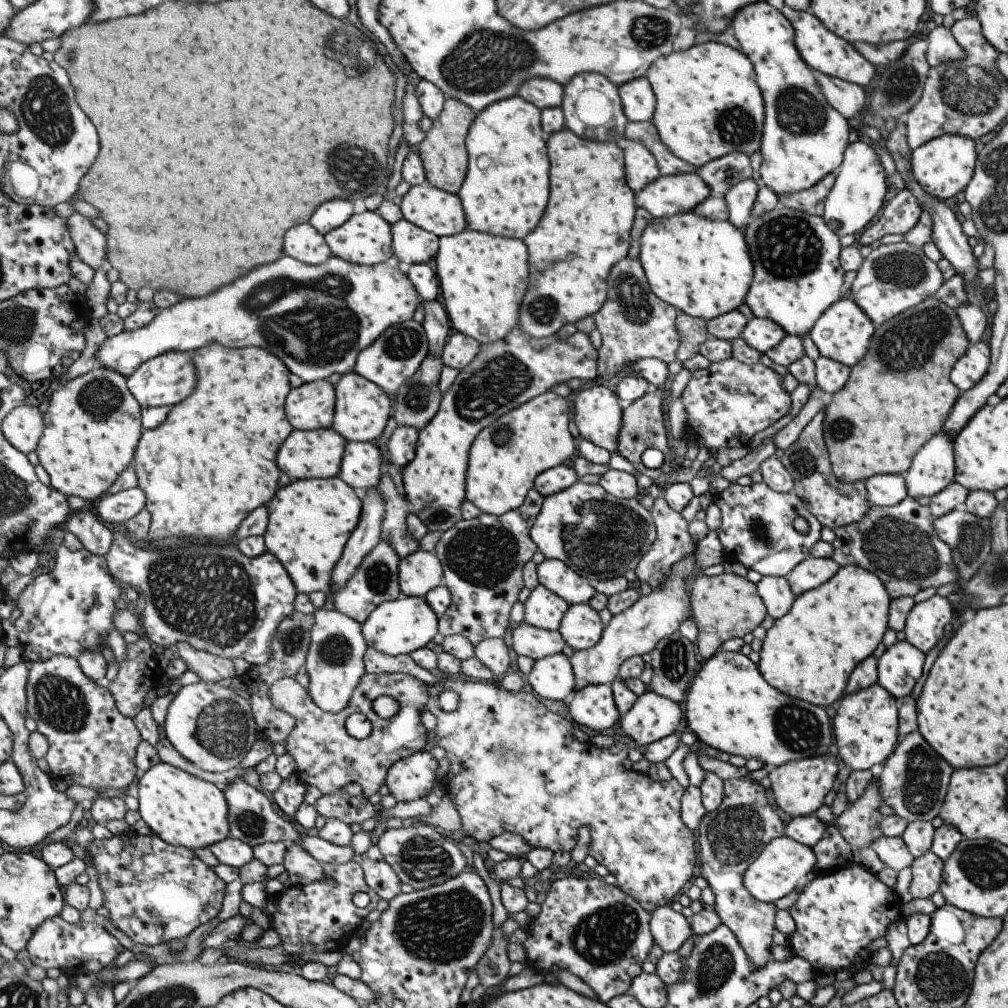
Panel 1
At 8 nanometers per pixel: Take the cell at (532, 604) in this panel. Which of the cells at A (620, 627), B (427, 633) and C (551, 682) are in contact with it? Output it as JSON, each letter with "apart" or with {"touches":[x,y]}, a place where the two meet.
{"A":"apart","B":"apart","C":"apart"}

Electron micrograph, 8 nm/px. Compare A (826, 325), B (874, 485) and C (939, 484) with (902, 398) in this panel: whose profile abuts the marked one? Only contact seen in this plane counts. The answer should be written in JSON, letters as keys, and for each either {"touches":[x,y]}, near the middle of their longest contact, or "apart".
{"A":{"touches":[867,347]},"B":{"touches":[882,474]},"C":{"touches":[918,449]}}

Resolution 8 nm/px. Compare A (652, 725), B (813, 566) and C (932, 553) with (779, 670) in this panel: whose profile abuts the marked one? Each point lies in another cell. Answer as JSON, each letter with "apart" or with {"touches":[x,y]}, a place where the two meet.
{"A":"apart","B":{"touches":[819,584]},"C":{"touches":[872,573]}}

